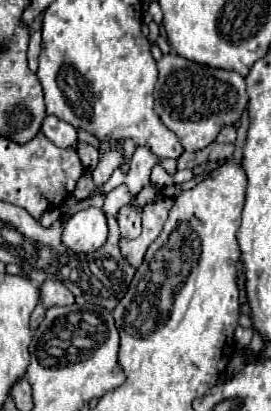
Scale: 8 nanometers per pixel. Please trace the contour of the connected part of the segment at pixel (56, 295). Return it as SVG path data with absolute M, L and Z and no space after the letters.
M45 280L39 286L39 292L41 292L41 298L39 298L35 310L31 312L31 330L35 330L37 324L43 320L45 308L49 308L53 304L67 306L67 304L75 302L75 296L71 294L71 290L67 286L63 286L59 280Z

